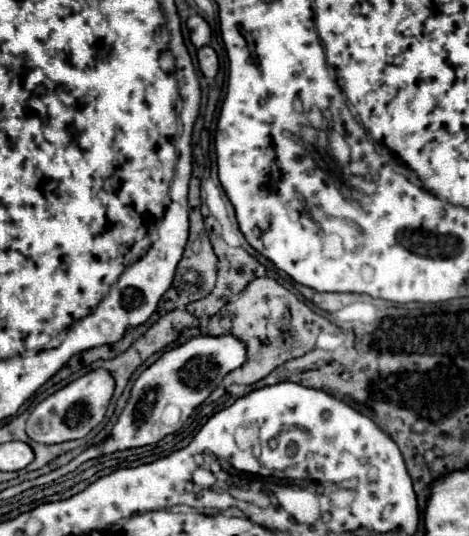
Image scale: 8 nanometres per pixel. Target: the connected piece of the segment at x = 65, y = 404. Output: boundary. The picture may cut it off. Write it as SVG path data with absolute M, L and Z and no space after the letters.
M96 369L84 377L68 383L66 387L62 387L54 395L46 397L44 401L40 401L26 421L26 435L32 441L44 443L44 445L82 439L104 419L112 393L114 393L112 375L106 369Z

